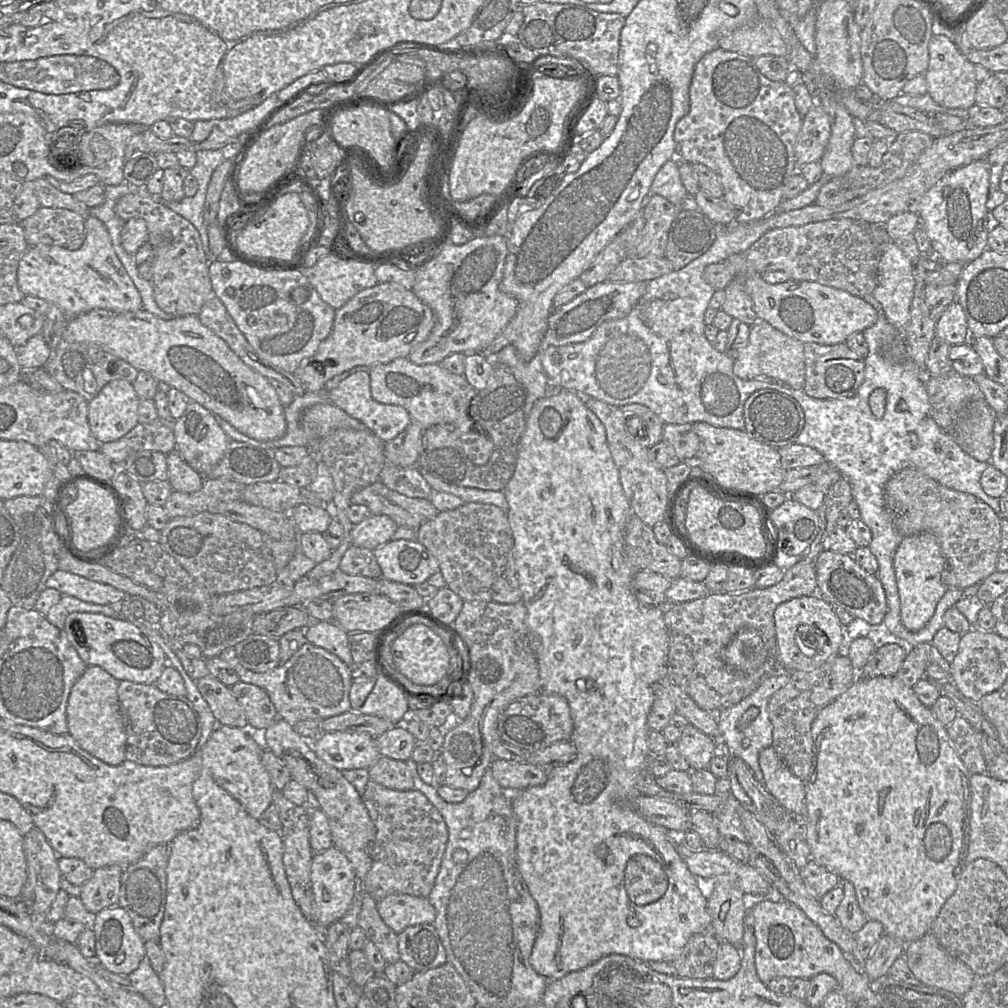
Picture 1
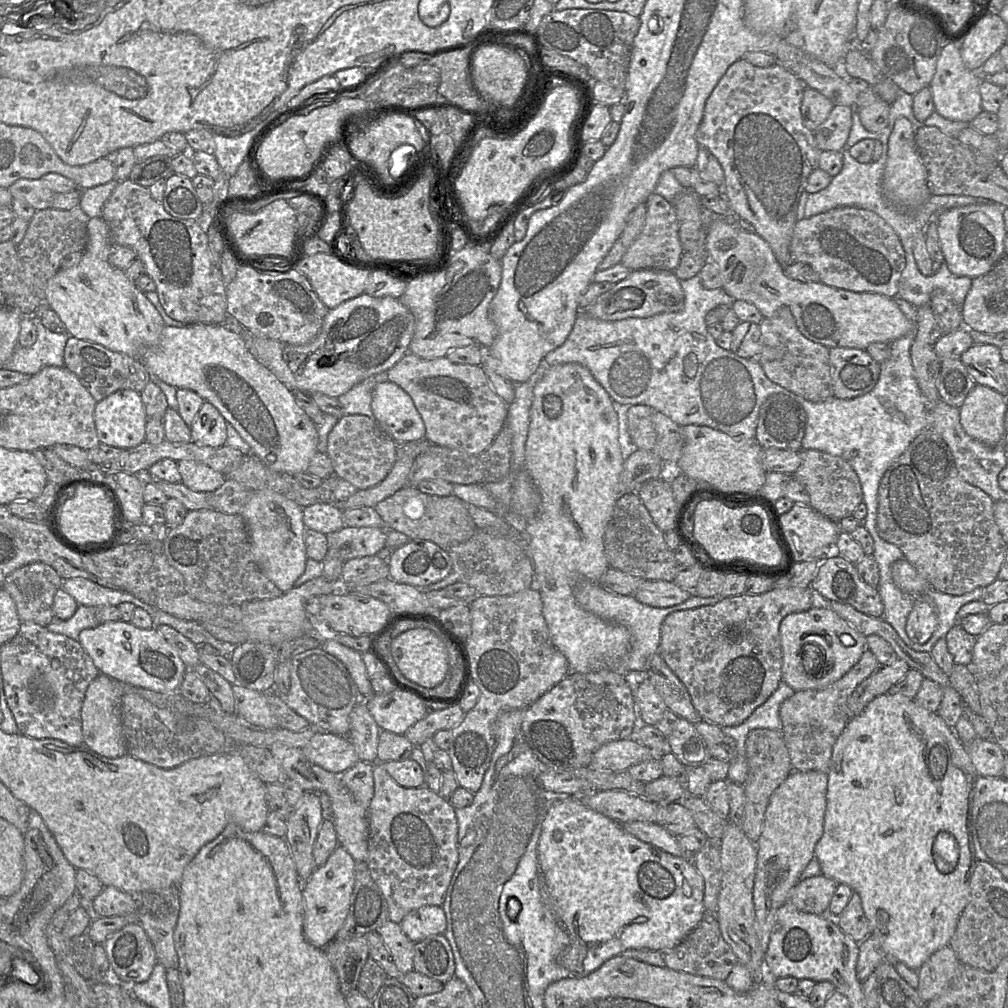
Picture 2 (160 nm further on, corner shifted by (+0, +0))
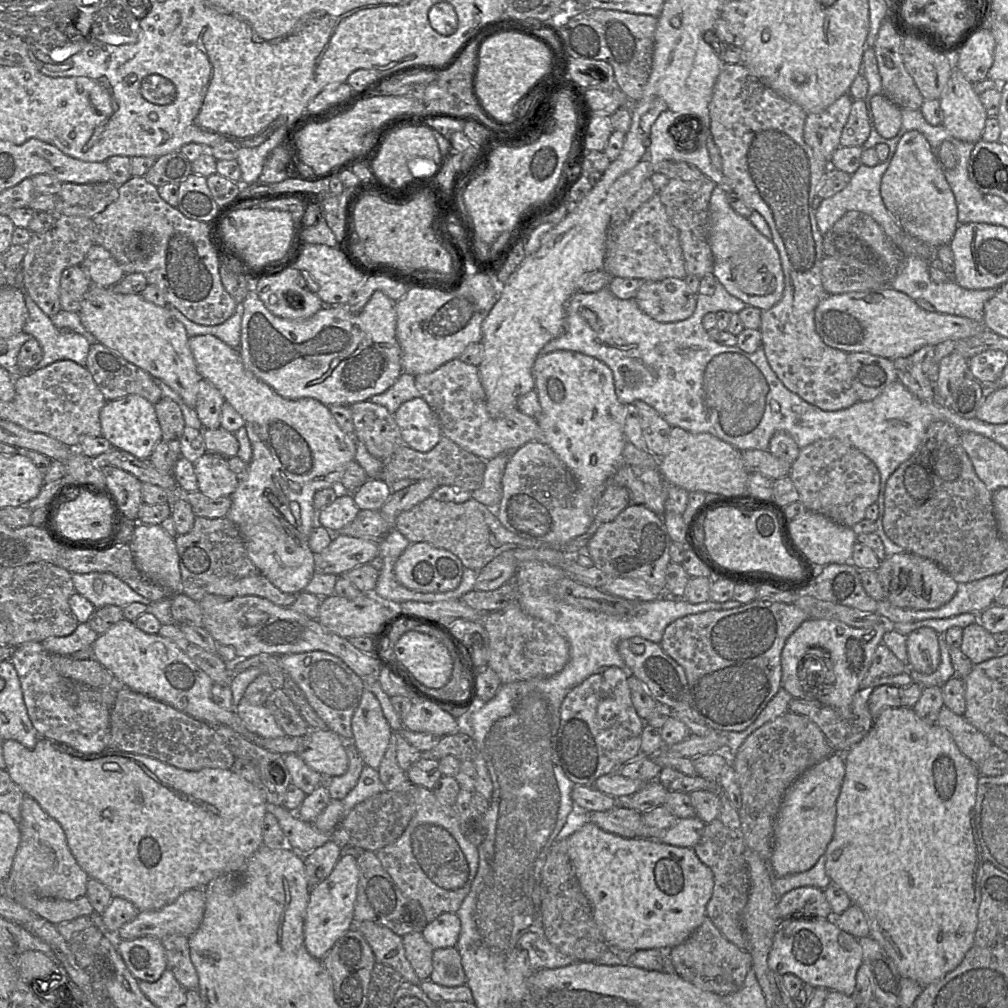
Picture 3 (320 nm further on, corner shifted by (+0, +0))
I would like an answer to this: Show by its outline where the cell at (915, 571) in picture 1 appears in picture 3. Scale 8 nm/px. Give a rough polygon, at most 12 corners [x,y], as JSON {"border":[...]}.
{"border":[[912,631],[906,640],[908,669],[931,674],[939,666],[939,634]]}

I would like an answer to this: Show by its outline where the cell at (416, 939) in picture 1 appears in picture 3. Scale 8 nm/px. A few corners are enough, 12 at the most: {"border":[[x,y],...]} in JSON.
{"border":[[456,947],[434,949],[429,977],[446,987],[465,985]]}

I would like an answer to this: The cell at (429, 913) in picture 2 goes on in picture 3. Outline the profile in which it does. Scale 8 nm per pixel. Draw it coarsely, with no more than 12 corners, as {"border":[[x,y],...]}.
{"border":[[455,913],[429,922],[422,936],[434,948],[455,947],[461,929]]}

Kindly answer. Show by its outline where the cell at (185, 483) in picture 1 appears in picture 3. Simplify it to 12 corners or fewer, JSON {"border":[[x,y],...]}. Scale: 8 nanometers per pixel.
{"border":[[206,452],[194,464],[198,491],[231,496],[239,480],[227,458]]}

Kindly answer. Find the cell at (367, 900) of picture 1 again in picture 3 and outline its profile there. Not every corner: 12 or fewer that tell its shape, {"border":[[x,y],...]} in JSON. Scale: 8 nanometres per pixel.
{"border":[[421,933],[402,936],[415,973],[430,980],[434,948]]}

